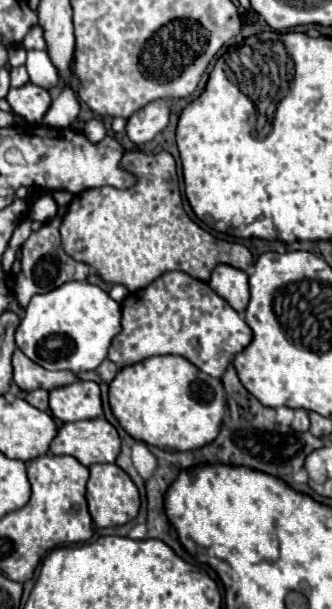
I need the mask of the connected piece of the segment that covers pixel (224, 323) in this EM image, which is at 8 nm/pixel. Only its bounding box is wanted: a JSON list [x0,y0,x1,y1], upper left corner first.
[108,271,252,377]

